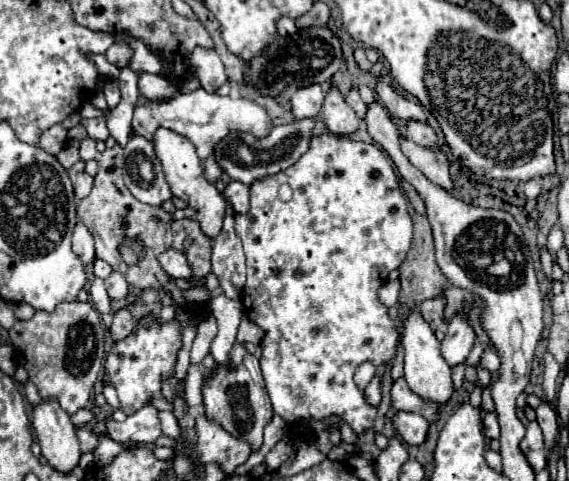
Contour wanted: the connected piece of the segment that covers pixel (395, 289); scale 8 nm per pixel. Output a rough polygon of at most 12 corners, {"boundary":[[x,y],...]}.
{"boundary":[[383,282],[378,297],[387,308],[399,300],[399,282]]}

